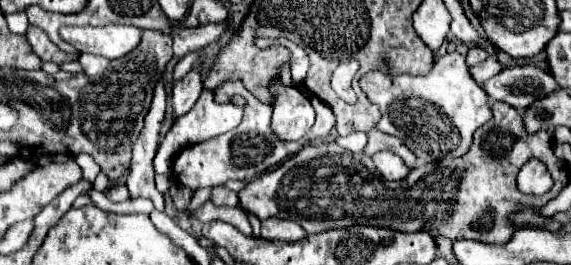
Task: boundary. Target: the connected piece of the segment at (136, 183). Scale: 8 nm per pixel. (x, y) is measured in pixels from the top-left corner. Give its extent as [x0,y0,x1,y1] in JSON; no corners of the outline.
[126,81,168,211]

